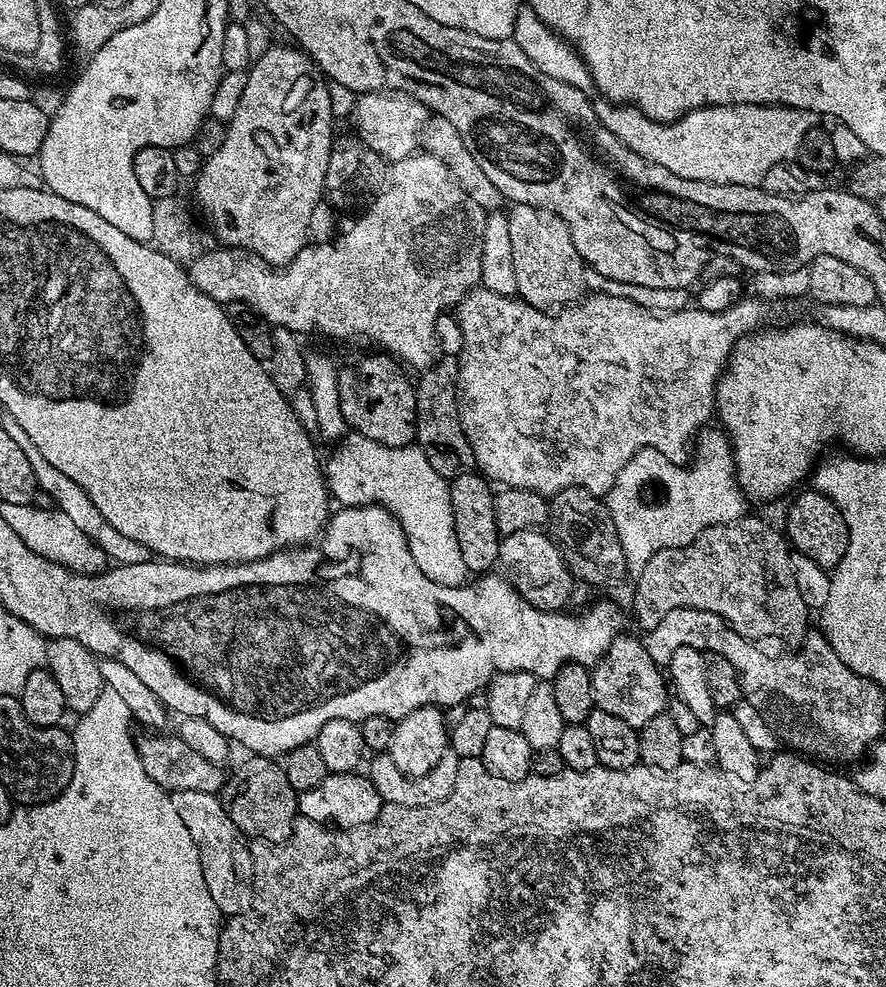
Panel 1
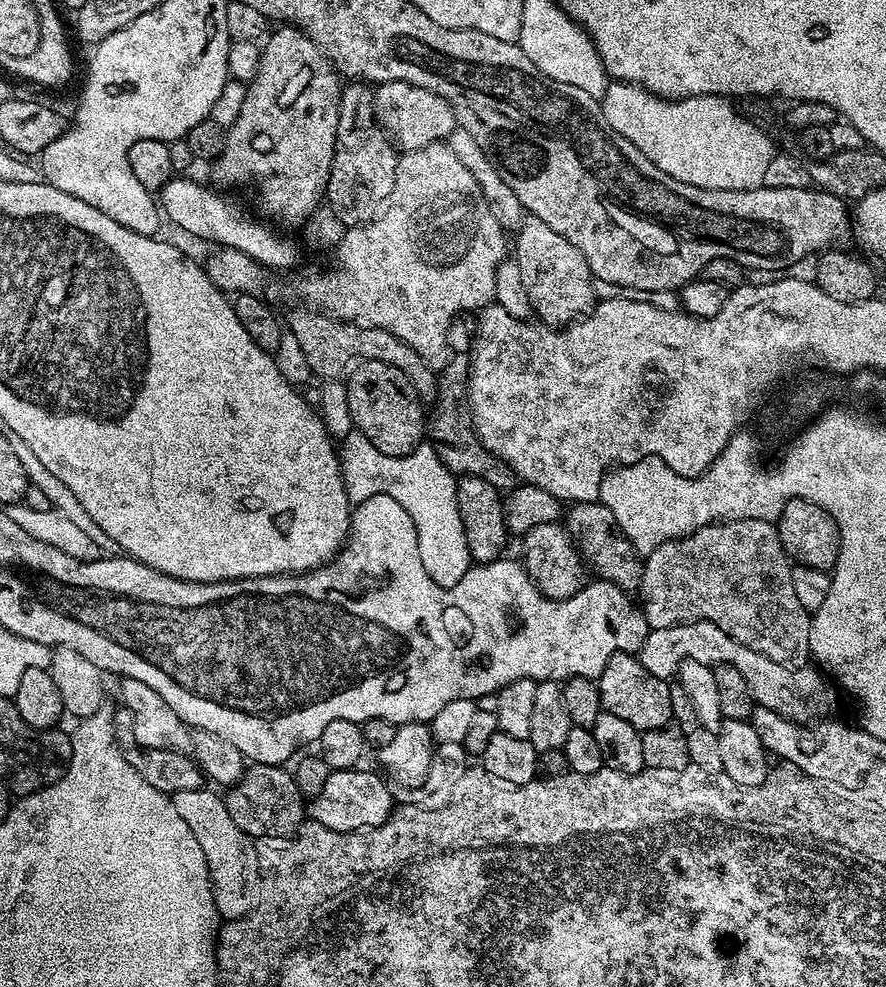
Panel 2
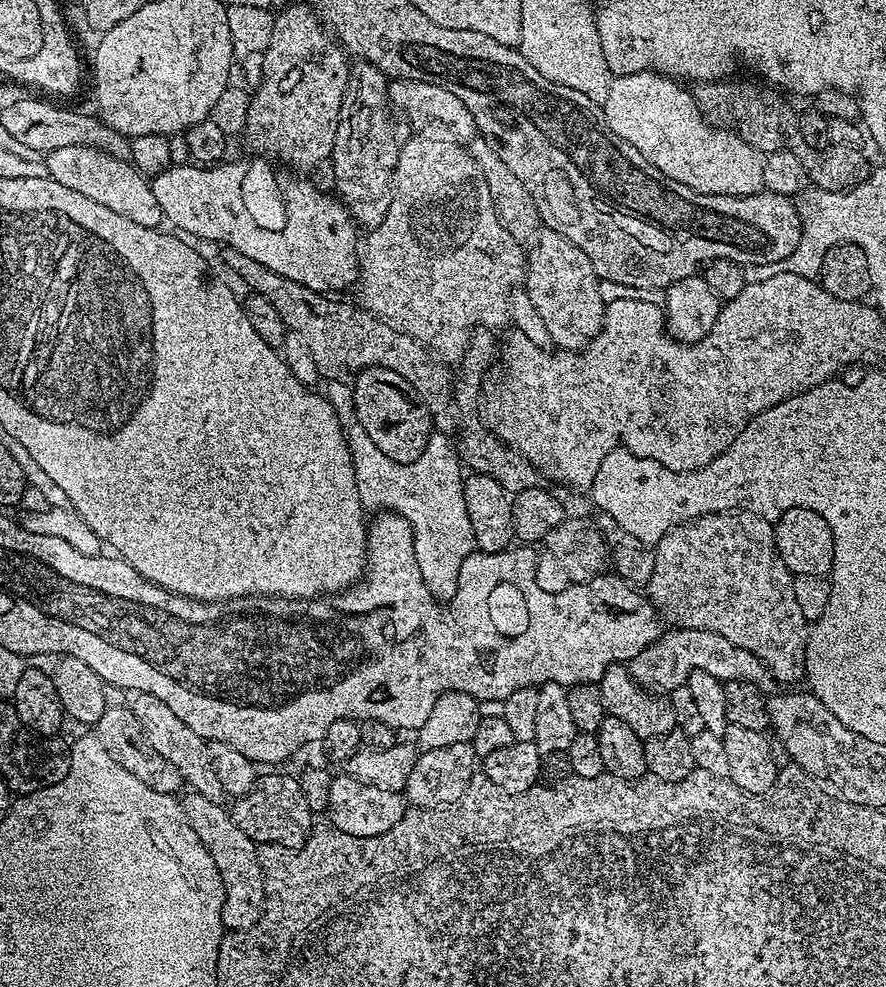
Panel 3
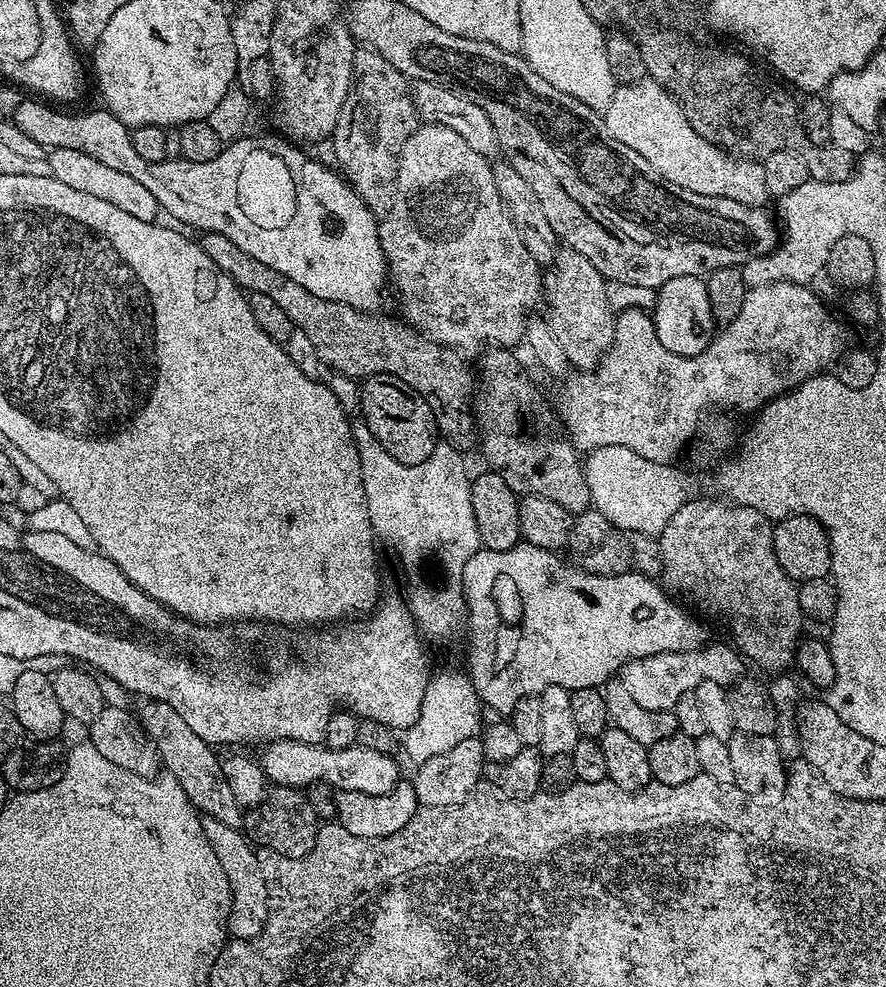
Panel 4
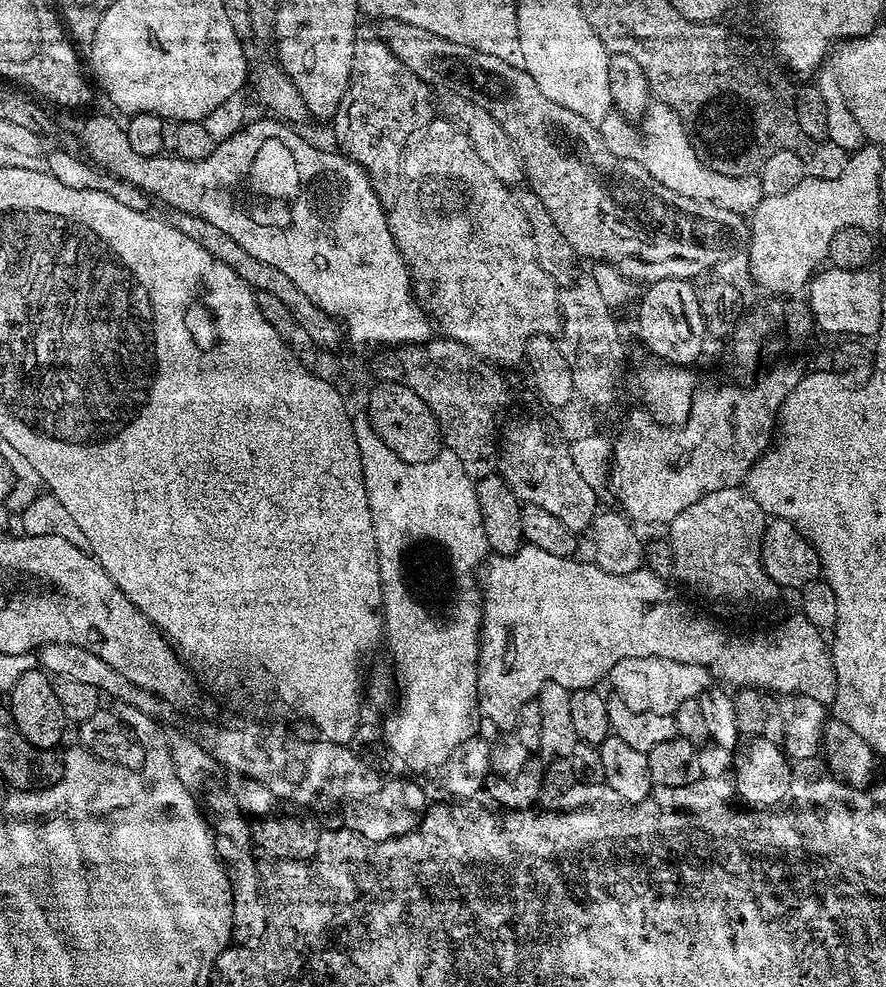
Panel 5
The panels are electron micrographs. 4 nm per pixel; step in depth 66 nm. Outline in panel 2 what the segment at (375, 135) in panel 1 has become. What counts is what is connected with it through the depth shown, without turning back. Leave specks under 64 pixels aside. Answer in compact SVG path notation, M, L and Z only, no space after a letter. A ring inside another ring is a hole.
M386 82L375 85L374 103L380 127L397 149L404 152L418 150L427 144L447 141L458 127L454 110L441 96L430 90L422 90L422 86L414 86L410 82Z

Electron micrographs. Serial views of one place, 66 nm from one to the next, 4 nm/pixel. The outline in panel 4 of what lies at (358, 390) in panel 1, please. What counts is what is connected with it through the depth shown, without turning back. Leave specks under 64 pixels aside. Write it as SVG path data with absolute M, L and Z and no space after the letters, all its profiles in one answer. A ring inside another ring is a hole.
M370 376L360 384L359 415L370 426L370 434L382 442L390 455L403 464L421 464L434 454L438 443L436 419L428 403L406 382L393 376Z

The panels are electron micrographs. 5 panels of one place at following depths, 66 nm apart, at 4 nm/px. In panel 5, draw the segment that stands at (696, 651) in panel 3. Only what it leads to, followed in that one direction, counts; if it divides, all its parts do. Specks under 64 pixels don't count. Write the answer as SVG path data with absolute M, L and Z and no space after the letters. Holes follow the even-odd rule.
M622 658L606 677L612 683L611 695L622 698L630 710L675 716L678 706L700 697L713 687L714 677L708 669L690 662L670 662L670 658Z

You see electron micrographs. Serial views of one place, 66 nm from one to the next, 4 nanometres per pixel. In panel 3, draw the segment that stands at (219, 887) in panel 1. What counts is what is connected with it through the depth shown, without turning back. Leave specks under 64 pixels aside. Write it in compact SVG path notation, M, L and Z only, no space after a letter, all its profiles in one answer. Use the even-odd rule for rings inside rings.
M193 791L187 795L182 800L186 822L190 822L190 830L202 838L202 846L210 850L210 858L214 858L214 866L218 866L218 874L222 874L222 886L228 893L224 918L233 927L252 925L260 912L261 893L264 890L264 874L256 853L258 846L246 838L244 831L238 830L238 822L234 822L231 811L223 803L210 802L210 798Z

